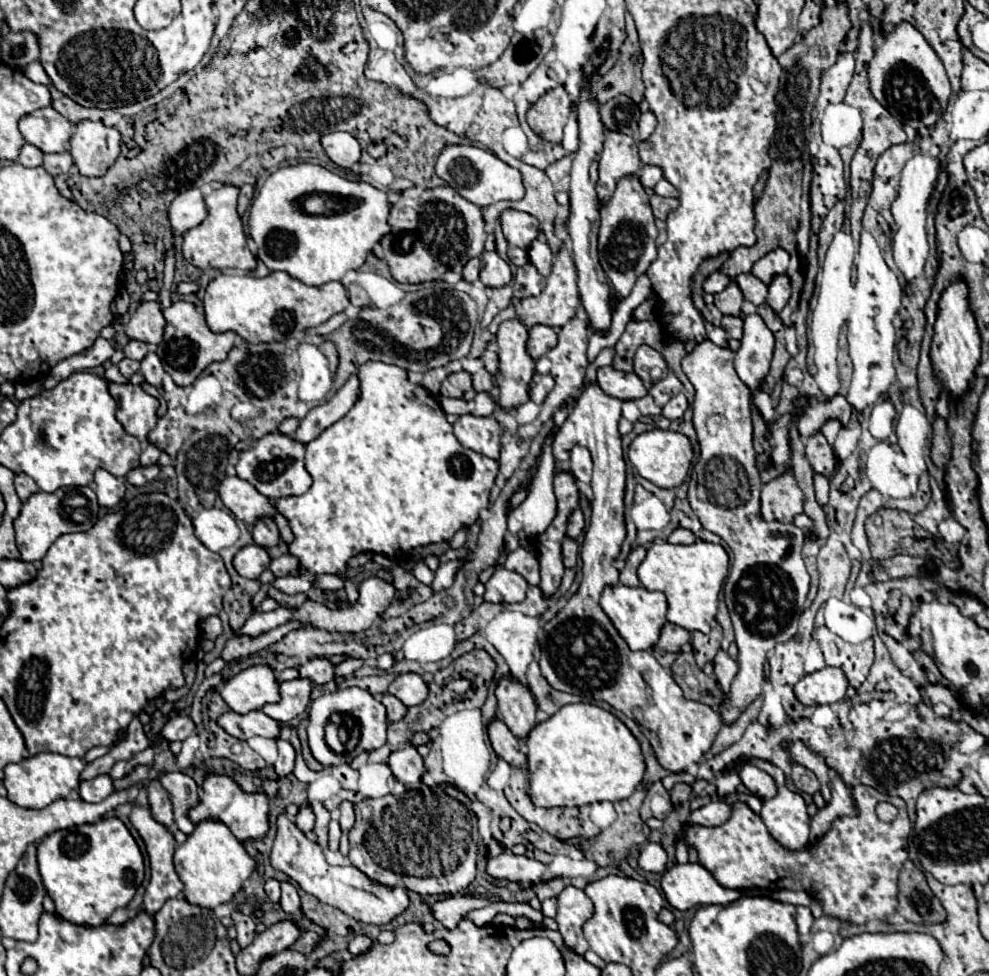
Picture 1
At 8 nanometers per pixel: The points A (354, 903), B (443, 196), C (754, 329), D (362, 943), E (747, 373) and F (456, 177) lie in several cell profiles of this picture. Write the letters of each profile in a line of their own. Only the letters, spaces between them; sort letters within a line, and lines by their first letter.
A
B
C E
D
F

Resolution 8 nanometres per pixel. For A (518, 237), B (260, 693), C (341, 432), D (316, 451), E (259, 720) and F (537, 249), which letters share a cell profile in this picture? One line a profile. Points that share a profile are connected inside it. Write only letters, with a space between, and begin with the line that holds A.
A
B
C D
E
F

